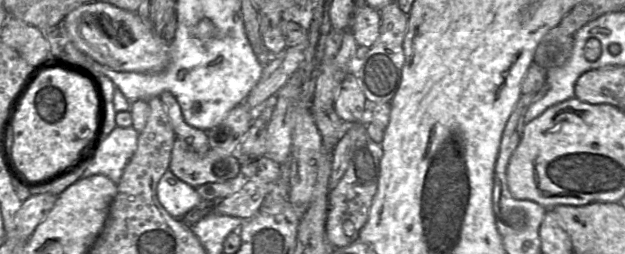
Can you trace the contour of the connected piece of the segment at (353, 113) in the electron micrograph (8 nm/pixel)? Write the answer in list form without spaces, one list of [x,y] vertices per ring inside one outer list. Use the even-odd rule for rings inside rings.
[[[347,73],[343,79],[334,103],[334,110],[345,122],[369,122],[366,111],[368,101],[359,79],[353,73]]]

